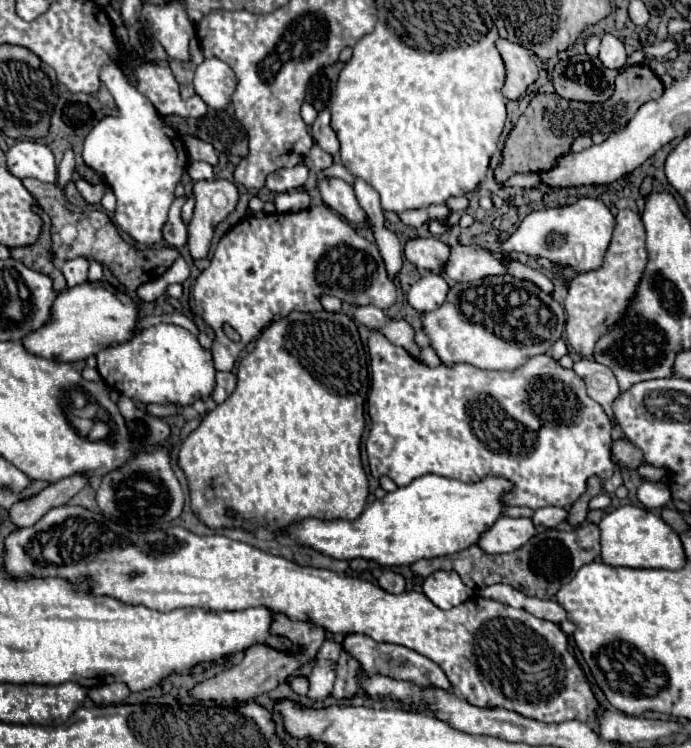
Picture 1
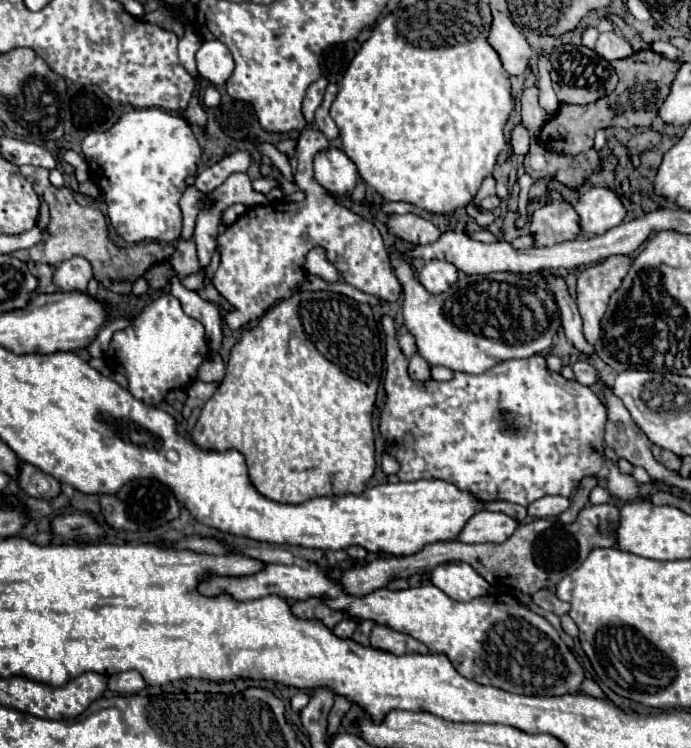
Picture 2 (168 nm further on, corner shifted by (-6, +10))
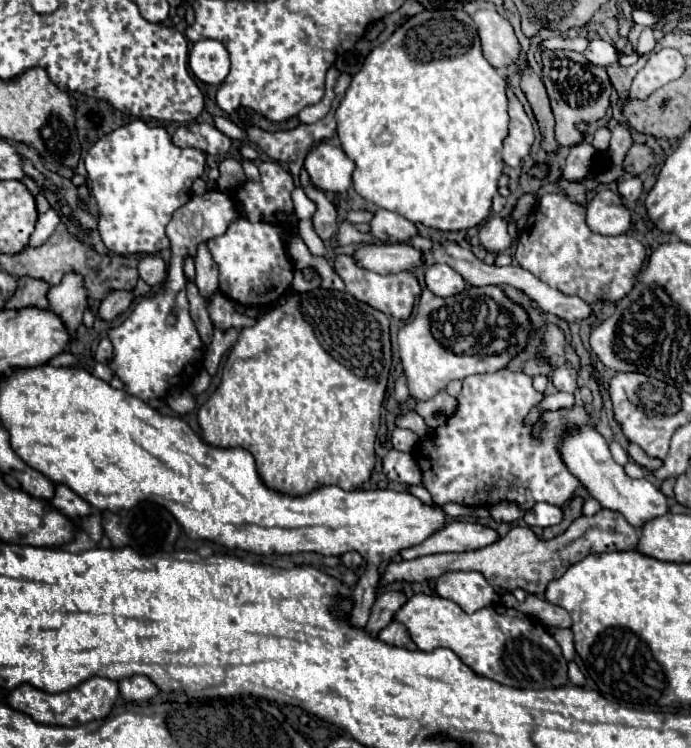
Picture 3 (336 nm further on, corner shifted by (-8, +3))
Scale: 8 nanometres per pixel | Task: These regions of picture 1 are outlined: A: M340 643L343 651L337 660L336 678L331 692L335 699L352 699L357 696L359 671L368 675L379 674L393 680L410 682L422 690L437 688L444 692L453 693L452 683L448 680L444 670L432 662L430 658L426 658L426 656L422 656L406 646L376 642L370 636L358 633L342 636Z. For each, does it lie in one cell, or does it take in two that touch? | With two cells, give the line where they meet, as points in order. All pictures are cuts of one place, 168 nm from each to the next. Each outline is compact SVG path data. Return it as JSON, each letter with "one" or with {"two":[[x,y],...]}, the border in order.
{"A":{"two":[[343,651],[347,651],[357,661],[360,670]]}}

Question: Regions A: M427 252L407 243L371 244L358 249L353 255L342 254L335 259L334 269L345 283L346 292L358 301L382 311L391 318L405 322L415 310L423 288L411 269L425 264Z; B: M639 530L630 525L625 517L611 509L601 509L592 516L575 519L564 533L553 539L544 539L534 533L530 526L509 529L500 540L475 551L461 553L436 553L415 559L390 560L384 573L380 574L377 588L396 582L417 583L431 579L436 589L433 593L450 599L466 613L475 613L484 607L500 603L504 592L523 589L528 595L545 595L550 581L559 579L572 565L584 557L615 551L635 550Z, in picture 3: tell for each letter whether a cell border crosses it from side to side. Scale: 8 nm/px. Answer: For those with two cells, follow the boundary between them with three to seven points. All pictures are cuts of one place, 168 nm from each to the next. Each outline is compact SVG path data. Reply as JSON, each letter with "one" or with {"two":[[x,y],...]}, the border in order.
{"A":{"two":[[354,255],[355,260],[359,264],[380,274],[409,271]]},"B":{"two":[[432,581],[446,571],[476,570],[500,595]]}}

